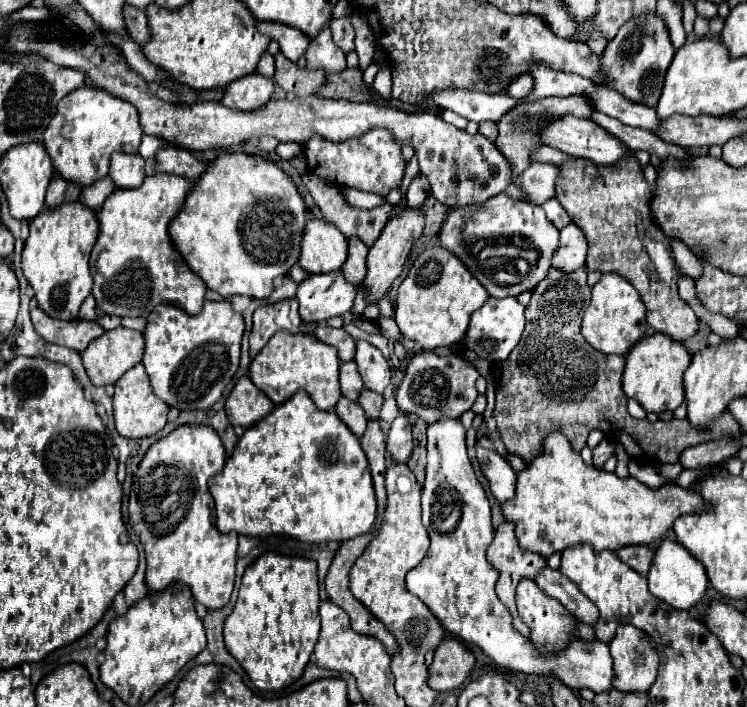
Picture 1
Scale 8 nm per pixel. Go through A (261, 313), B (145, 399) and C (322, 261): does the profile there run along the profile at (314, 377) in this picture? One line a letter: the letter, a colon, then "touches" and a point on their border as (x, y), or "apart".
A: touches (272, 336)
B: apart
C: apart

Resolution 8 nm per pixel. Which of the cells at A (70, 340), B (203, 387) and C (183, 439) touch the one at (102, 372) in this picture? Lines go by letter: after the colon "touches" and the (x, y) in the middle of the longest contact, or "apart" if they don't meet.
A: touches (91, 341)
B: touches (144, 346)
C: apart

